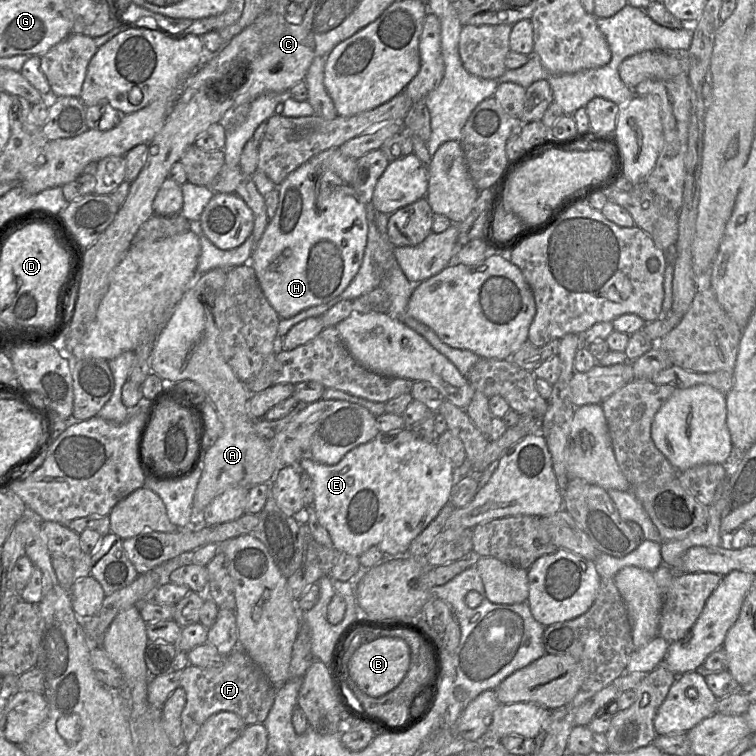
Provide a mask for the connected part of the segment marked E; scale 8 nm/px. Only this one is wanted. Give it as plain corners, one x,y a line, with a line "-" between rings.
410,427
390,432
379,432
374,439
347,452
335,465
325,465
308,459
302,459
297,465
308,474
312,481
314,492
313,506
319,522
328,531
334,548
356,557
359,557
372,546
378,547
385,556
396,556
408,551
412,540
438,516
443,507
450,501
450,494
454,484
454,466
442,455
436,441
428,442
417,437

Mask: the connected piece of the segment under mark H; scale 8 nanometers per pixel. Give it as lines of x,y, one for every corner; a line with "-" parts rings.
310,161
303,163
295,171
290,173
277,187
279,189
279,202
275,215
269,220
264,233
253,249
248,263
255,270
260,287
270,305
277,312
280,319
288,319
305,309
327,303
338,297
353,280
362,264
364,251
367,244
367,208
366,204
361,201
352,185
342,180
338,175
325,166
313,164

